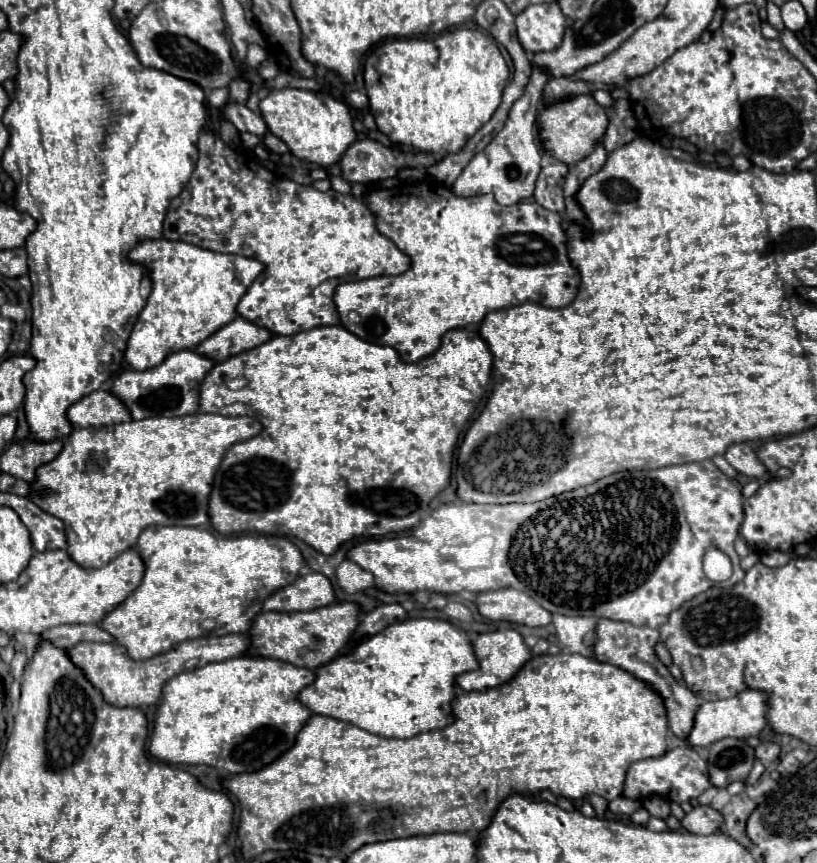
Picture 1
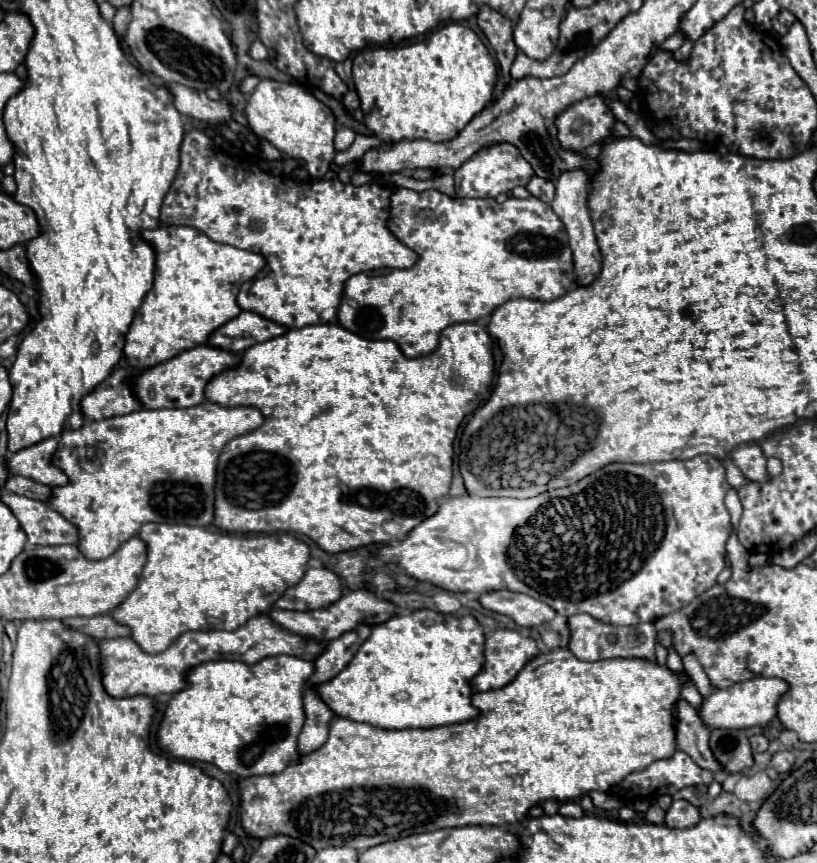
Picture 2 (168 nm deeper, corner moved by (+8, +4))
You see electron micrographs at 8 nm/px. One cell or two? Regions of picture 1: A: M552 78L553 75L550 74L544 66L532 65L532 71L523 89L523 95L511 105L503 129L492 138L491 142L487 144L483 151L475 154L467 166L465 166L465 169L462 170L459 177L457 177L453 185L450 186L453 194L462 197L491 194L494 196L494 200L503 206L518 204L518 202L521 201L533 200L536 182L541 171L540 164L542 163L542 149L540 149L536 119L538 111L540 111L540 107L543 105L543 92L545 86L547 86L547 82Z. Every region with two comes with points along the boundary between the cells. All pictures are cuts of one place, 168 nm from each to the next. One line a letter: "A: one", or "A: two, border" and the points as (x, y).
A: one

